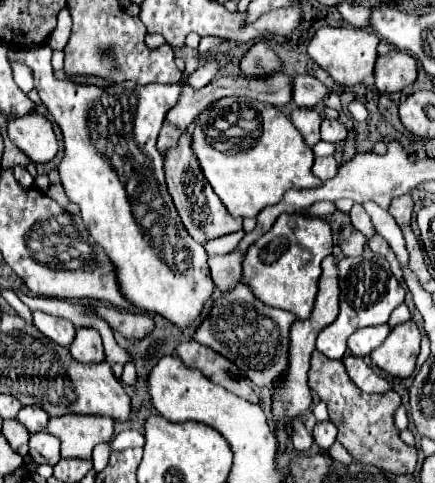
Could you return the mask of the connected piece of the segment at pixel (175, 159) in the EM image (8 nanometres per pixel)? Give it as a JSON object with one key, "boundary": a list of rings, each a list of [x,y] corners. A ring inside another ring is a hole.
{"boundary":[[[183,134],[183,138],[179,140],[179,146],[167,152],[165,158],[165,176],[167,176],[167,190],[175,202],[175,208],[187,228],[187,232],[193,236],[193,240],[197,242],[207,242],[211,238],[229,234],[229,232],[237,232],[241,228],[241,218],[233,218],[231,214],[227,214],[223,202],[219,200],[219,196],[213,194],[213,188],[209,186],[209,182],[205,180],[193,152],[191,152],[191,136]]]}

